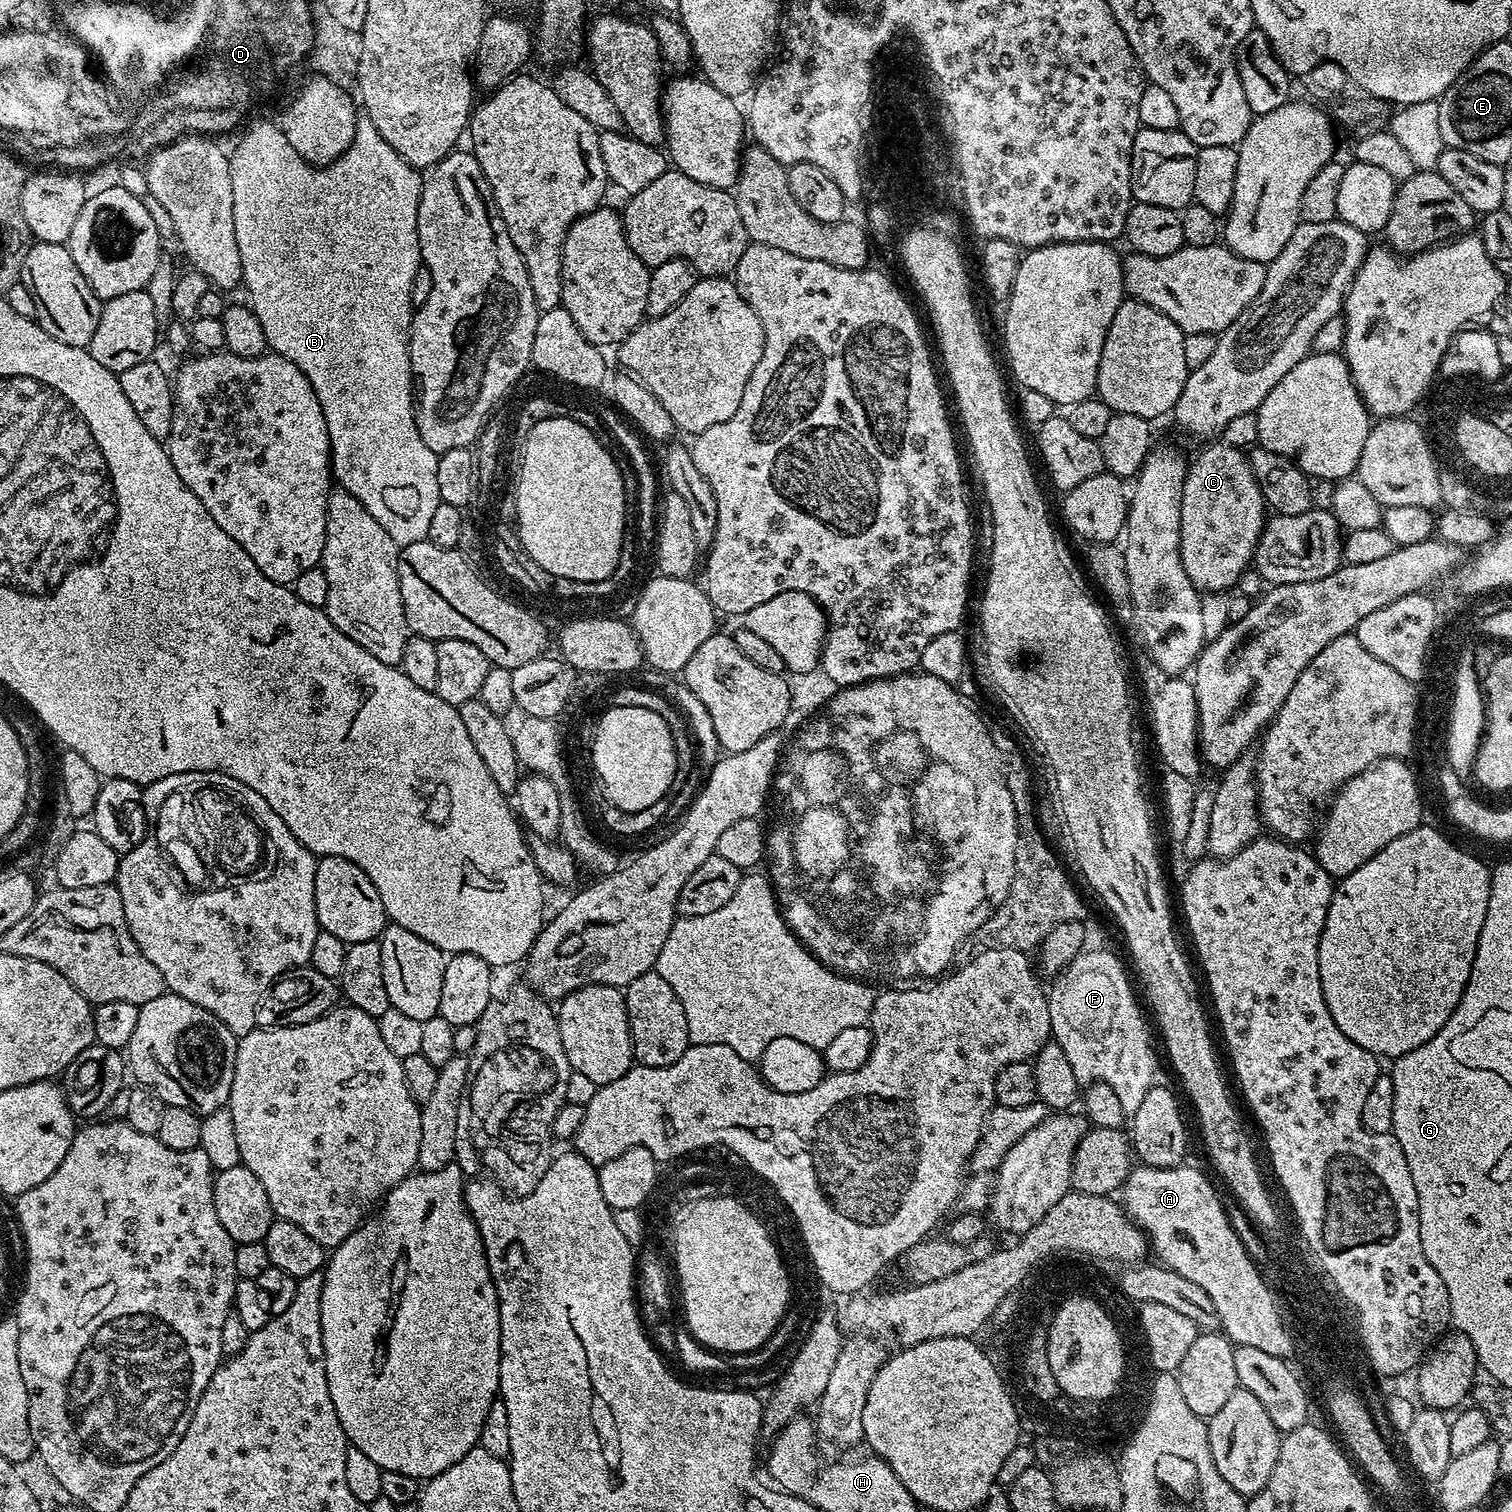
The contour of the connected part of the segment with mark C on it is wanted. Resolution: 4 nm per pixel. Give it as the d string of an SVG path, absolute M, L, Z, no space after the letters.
M1212 442L1189 463L1182 486L1182 518L1180 519L1180 557L1186 578L1201 593L1225 592L1234 587L1253 563L1255 548L1266 523L1266 505L1262 490L1254 478L1248 456L1241 449L1223 442Z

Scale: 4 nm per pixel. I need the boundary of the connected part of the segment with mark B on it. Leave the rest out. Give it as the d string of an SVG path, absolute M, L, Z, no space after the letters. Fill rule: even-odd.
M365 115L357 119L356 133L350 146L333 164L313 166L306 163L296 153L294 146L286 142L279 123L272 121L271 124L268 120L256 120L245 130L244 140L237 142L236 149L231 149L230 163L234 186L234 234L238 238L238 254L242 258L242 284L245 289L248 287L247 299L258 322L262 322L269 349L275 355L294 362L294 366L306 374L310 386L314 386L314 394L318 394L318 402L326 418L326 430L330 434L331 470L335 483L343 491L358 498L358 502L370 510L374 522L378 522L378 526L382 526L382 530L386 530L386 534L390 534L398 546L428 539L434 510L438 510L441 504L438 494L438 453L430 450L430 446L422 442L422 434L418 434L414 381L408 353L408 335L412 329L414 311L410 302L410 284L422 264L418 246L418 202L420 191L424 188L421 173L401 158L398 150L394 150L394 146L390 146L390 142L386 142L378 130L374 130L374 122L370 122L370 118Z

